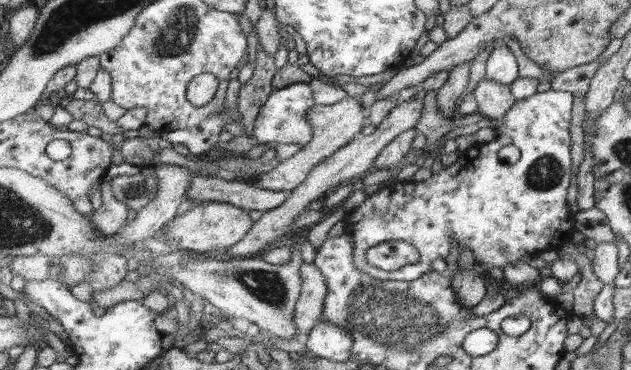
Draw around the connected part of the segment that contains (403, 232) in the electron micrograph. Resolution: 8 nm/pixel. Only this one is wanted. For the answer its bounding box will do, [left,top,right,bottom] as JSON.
[344,90,576,281]

